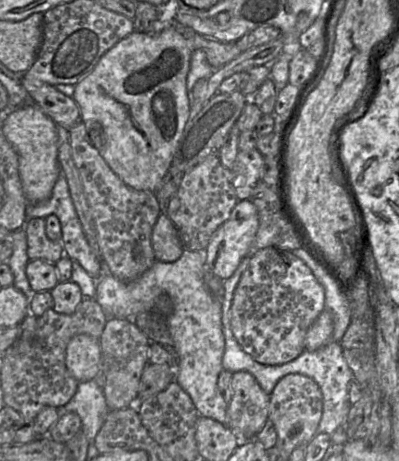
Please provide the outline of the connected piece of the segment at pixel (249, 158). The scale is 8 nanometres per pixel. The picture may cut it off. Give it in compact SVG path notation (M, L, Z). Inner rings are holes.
M257 150L238 151L230 181L239 200L247 200L256 183L261 180L263 155Z

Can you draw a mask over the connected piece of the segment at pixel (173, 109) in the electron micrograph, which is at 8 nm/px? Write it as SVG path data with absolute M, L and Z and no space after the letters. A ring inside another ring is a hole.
M164 27L154 34L132 32L110 48L99 59L94 69L83 80L74 85L74 94L72 98L79 107L80 120L84 123L97 122L102 126L104 144L99 149L100 156L104 159L115 175L127 186L133 189L155 192L171 165L173 154L182 136L185 125L190 119L190 101L186 87L186 80L190 68L192 53L193 50L189 47L186 39L178 33L174 27Z

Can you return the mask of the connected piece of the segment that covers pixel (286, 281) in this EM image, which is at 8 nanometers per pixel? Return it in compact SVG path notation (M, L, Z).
M267 247L250 259L235 288L230 323L240 347L264 365L281 365L296 359L304 350L305 335L324 310L321 284L310 268L292 251Z

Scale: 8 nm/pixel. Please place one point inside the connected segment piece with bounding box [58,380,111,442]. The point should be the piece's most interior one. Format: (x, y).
(88, 402)

